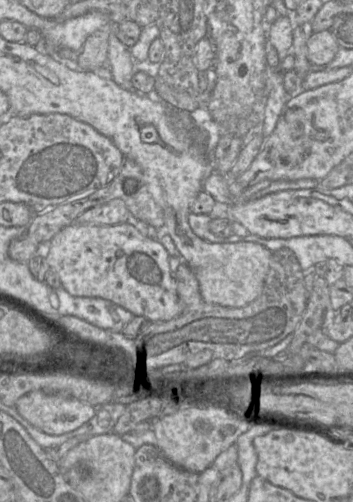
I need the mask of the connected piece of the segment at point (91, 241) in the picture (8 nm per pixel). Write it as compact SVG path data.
M134 220L112 226L72 223L43 247L43 256L50 269L58 275L62 288L72 296L109 300L149 322L169 321L182 312L182 304L170 271L169 253L158 240L144 235Z

